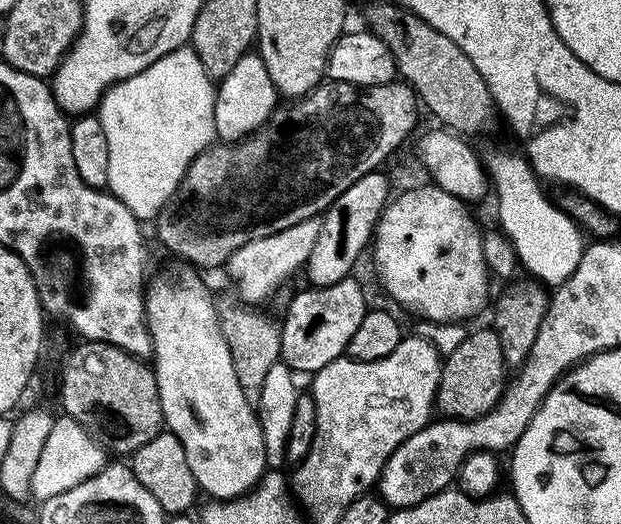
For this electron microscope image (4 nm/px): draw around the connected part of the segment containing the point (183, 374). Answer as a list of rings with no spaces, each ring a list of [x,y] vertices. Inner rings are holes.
[[[185,269],[189,271],[177,271],[174,275],[169,275],[166,279],[157,279],[148,284],[146,293],[145,293],[145,323],[149,327],[149,336],[151,337],[151,341],[153,342],[153,354],[151,356],[151,366],[153,368],[153,372],[157,375],[157,384],[159,385],[159,401],[163,405],[163,417],[165,418],[165,427],[170,433],[172,433],[175,437],[179,437],[179,445],[183,445],[183,453],[187,453],[187,465],[191,465],[191,473],[195,473],[195,481],[197,482],[198,488],[202,492],[205,491],[210,500],[234,500],[240,498],[242,495],[249,494],[250,491],[256,486],[256,484],[260,481],[263,474],[265,474],[267,470],[267,456],[265,453],[265,442],[263,441],[263,433],[261,432],[261,421],[258,415],[258,412],[255,410],[254,404],[250,403],[249,398],[243,393],[243,389],[239,389],[239,377],[235,377],[235,365],[231,365],[231,349],[227,349],[227,341],[223,337],[223,329],[219,325],[219,317],[217,316],[217,304],[215,302],[215,295],[212,295],[211,292],[205,288],[205,283],[200,279],[198,272],[193,269]]]

